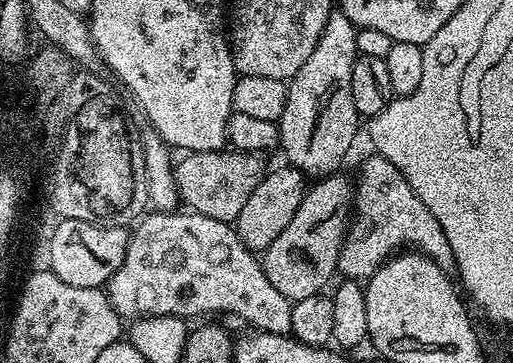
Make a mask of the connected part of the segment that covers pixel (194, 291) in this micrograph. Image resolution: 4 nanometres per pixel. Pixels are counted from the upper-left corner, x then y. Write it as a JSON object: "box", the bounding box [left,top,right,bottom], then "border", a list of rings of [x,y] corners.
{"box":[108,213,291,335],"border":[[[150,213],[133,228],[124,261],[108,284],[110,303],[118,310],[118,314],[133,321],[148,315],[191,317],[190,315],[210,315],[213,311],[227,311],[230,315],[247,319],[251,328],[277,335],[290,335],[291,300],[286,299],[284,293],[278,292],[272,281],[268,281],[262,271],[259,256],[243,245],[237,230],[231,224],[203,215],[182,214]]]}

